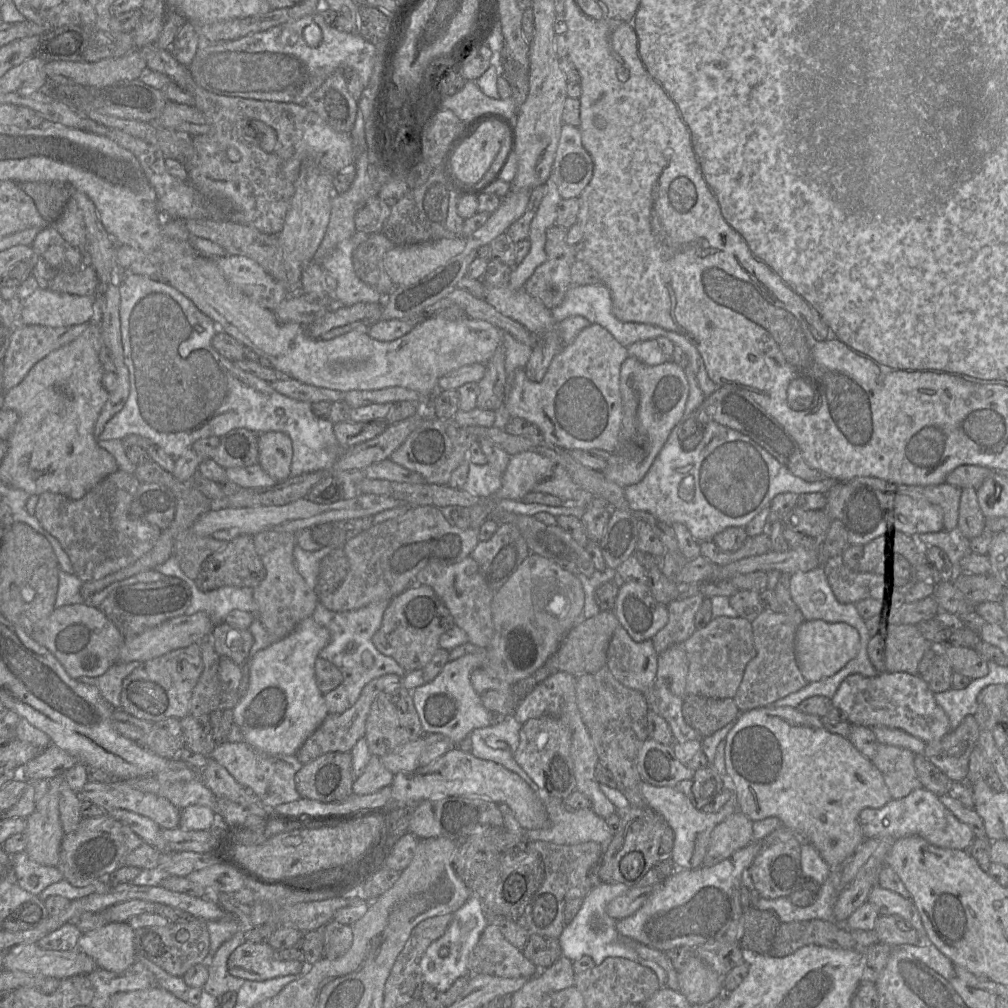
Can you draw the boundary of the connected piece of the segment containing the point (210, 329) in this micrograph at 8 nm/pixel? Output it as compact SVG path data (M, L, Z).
M126 274L120 287L120 323L130 393L123 409L106 423L97 438L98 446L116 460L118 470L135 473L136 466L127 458L123 442L129 435L145 437L167 455L178 459L195 441L211 436L222 437L234 429L247 429L257 434L282 432L289 436L293 446L291 477L329 470L341 456L341 446L333 431L334 424L316 417L311 404L278 393L270 383L241 370L233 361L220 355L211 343L214 335L223 331L169 284L143 275Z

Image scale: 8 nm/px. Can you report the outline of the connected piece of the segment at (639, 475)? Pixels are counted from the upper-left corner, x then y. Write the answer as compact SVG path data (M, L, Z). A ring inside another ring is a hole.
M628 357L621 366L620 392L623 406L621 449L611 453L602 472L608 480L625 488L645 477L671 431L682 419L689 384L683 368L672 361L648 366Z

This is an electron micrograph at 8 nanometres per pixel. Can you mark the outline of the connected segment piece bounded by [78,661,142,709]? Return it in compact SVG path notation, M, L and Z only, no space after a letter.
M133 661L128 663L116 662L98 677L80 677L78 681L95 685L103 698L110 703L113 709L120 708L120 693L123 680L142 662Z

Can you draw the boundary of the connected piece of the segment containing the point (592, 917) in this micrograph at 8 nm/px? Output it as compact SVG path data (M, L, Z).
M601 882L591 889L582 900L582 906L575 918L565 925L559 937L562 955L575 961L583 956L591 957L596 965L600 965L606 958L617 957L631 961L639 961L639 955L633 947L625 942L616 928L616 919L610 917L606 911L608 904L615 898L625 894L630 887L625 884L609 884Z

